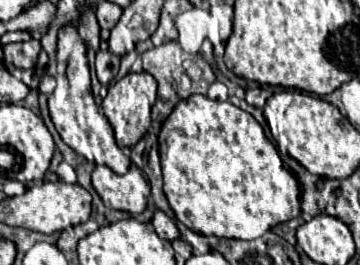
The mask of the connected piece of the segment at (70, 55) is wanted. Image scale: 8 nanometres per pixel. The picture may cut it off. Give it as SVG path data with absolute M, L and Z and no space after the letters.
M66 23L58 31L58 49L56 49L56 89L48 97L48 109L52 123L64 143L68 143L76 153L84 155L90 161L108 165L116 173L124 173L130 165L130 159L120 151L114 141L114 131L108 119L98 111L92 85L90 85L90 67L88 67L88 47L80 37L78 27L74 23Z

